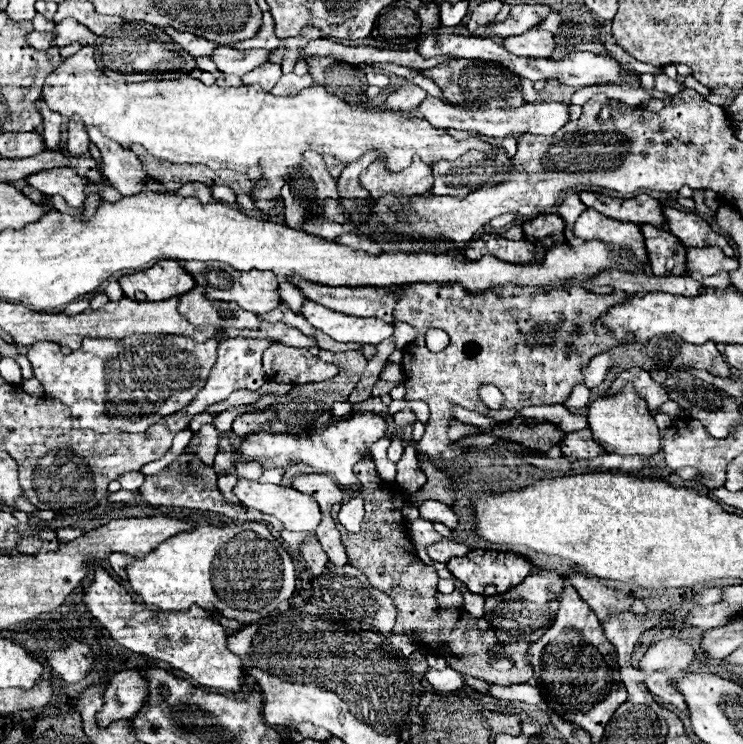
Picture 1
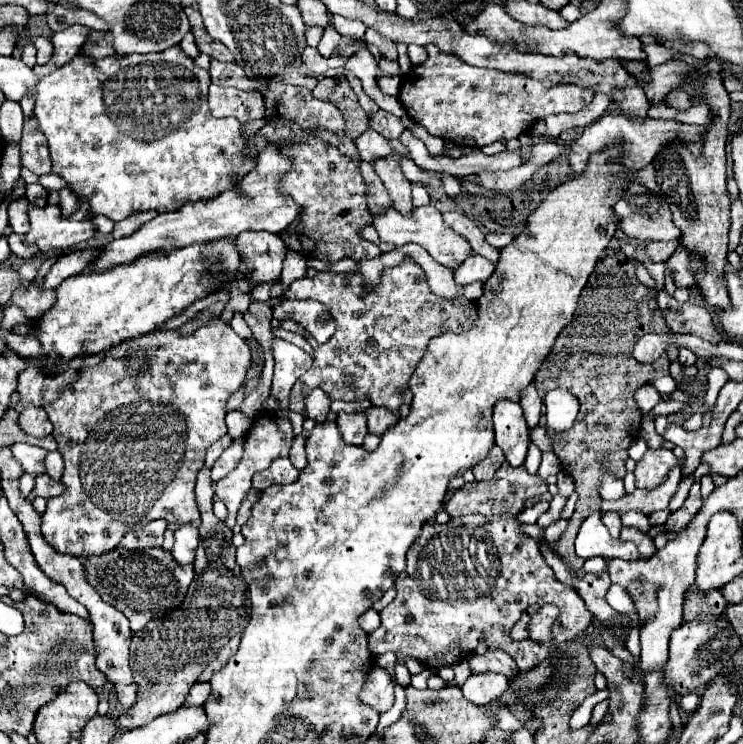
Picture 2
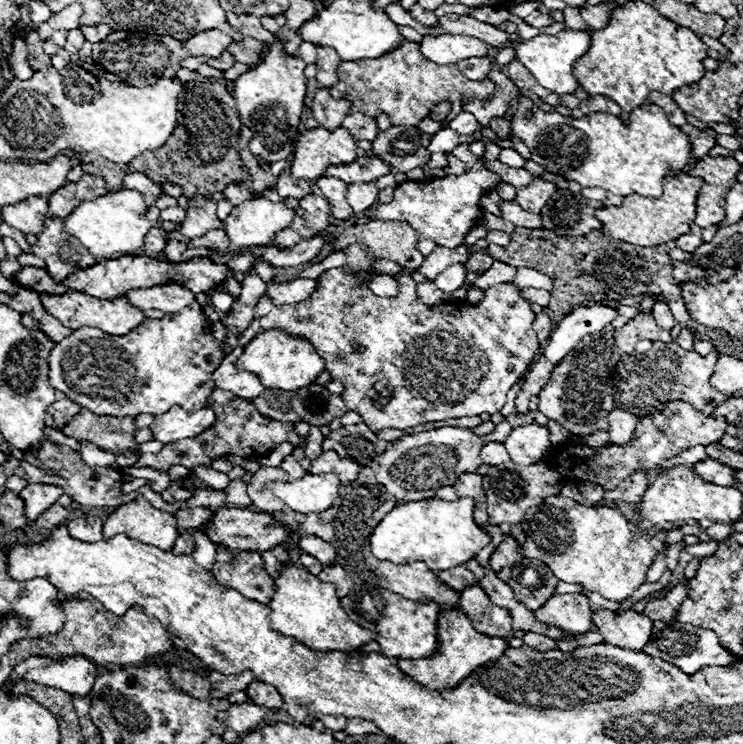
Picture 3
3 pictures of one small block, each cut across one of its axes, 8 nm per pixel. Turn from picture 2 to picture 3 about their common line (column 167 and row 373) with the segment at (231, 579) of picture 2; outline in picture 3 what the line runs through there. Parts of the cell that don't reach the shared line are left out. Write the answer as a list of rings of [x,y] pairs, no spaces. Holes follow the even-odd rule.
[[[638,342],[636,350],[632,354],[624,354],[624,358],[620,360],[620,380],[616,382],[614,400],[622,402],[622,408],[636,414],[638,418],[654,414],[658,402],[666,404],[670,400],[686,400],[696,410],[710,416],[726,400],[726,396],[714,390],[710,384],[710,376],[714,372],[718,356],[720,354],[716,348],[708,356],[700,356],[694,350],[686,352],[676,342]]]

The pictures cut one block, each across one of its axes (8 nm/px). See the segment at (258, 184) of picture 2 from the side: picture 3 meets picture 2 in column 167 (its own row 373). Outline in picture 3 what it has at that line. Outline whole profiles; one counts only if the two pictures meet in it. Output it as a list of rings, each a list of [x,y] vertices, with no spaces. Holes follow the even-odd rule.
[[[238,346],[236,350],[232,350],[232,354],[228,358],[222,360],[222,364],[216,368],[216,372],[212,374],[212,380],[218,388],[222,390],[230,390],[232,394],[240,396],[240,398],[256,398],[264,392],[264,386],[260,382],[260,378],[256,378],[254,374],[244,374],[236,368],[236,360],[242,354],[242,346]]]

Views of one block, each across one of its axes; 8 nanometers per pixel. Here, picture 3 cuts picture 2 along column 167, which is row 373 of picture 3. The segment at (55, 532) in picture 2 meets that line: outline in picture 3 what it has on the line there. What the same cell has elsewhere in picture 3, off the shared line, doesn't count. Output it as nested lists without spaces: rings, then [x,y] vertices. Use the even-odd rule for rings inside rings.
[[[350,246],[346,250],[346,256],[348,256],[348,264],[342,266],[342,268],[330,268],[326,272],[322,272],[322,276],[316,280],[316,288],[314,292],[302,300],[302,302],[296,302],[296,304],[284,304],[284,306],[274,306],[270,314],[262,316],[260,318],[260,326],[262,330],[284,330],[286,334],[290,336],[300,336],[304,340],[308,340],[314,350],[324,358],[326,362],[326,370],[330,372],[330,376],[334,380],[340,380],[344,384],[344,394],[342,394],[342,400],[344,404],[348,406],[348,410],[352,412],[358,412],[362,418],[364,418],[364,424],[370,426],[370,430],[380,432],[382,428],[398,428],[398,430],[406,430],[410,426],[416,426],[416,424],[426,424],[426,422],[438,422],[438,420],[450,420],[450,418],[464,418],[464,416],[480,416],[480,414],[494,414],[494,412],[500,412],[502,406],[506,404],[506,396],[510,392],[510,388],[518,382],[520,374],[528,368],[528,364],[534,362],[534,356],[538,354],[540,346],[538,346],[538,340],[536,340],[536,332],[532,328],[534,324],[534,318],[536,314],[532,312],[532,306],[528,300],[524,300],[520,296],[520,290],[512,284],[496,284],[492,288],[486,288],[484,290],[484,298],[478,302],[478,304],[468,304],[466,300],[452,300],[452,302],[444,302],[440,306],[428,306],[424,302],[418,300],[418,294],[416,294],[416,282],[412,280],[412,276],[400,276],[398,278],[398,284],[400,284],[400,294],[396,298],[380,298],[376,294],[372,294],[372,291],[366,284],[360,284],[354,276],[350,276],[346,270],[366,270],[372,266],[370,258],[366,256],[366,252],[362,252],[358,246]]]

